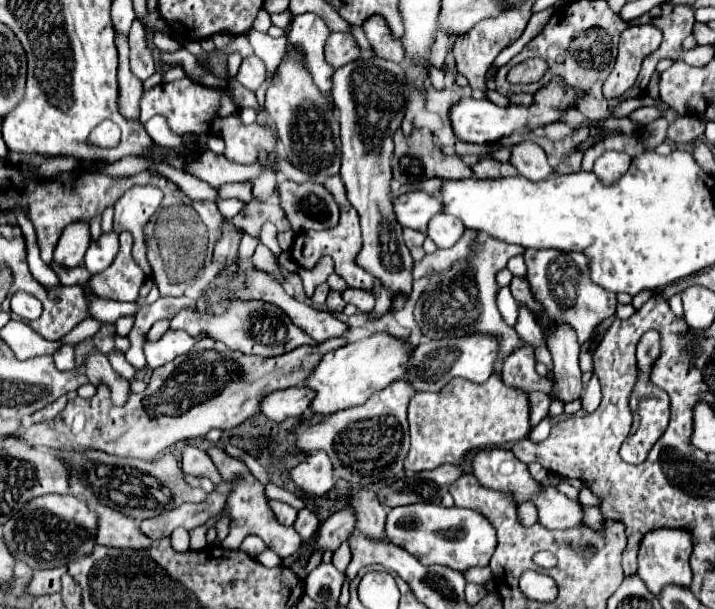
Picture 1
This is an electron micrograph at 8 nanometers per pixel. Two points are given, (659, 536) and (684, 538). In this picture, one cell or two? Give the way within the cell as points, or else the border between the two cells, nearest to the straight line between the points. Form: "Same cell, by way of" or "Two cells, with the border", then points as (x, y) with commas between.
Same cell, by way of (672, 540)

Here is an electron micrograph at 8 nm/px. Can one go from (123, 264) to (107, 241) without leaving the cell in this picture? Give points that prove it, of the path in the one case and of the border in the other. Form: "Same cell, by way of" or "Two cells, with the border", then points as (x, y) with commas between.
Two cells, with the border (92, 275), (104, 272), (113, 263), (113, 260), (116, 258), (119, 247), (118, 235)

